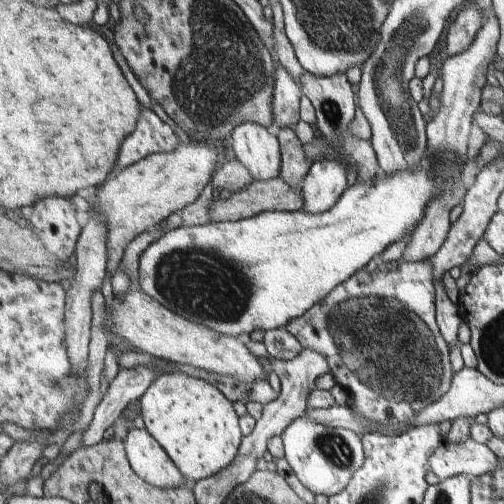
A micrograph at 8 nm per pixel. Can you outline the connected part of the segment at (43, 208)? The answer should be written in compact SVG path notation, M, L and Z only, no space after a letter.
M52 196L42 198L34 212L34 224L40 236L46 240L48 248L56 252L62 263L77 254L77 247L83 234L82 224L78 220L78 210L72 198Z

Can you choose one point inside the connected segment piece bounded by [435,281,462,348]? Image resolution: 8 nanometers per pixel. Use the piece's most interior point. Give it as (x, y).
(447, 314)

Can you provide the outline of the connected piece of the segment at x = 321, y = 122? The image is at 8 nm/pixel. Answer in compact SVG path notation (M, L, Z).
M307 73L302 78L302 86L306 96L314 102L318 114L317 133L324 135L335 148L343 155L343 159L358 166L358 181L374 182L376 176L382 173L380 160L373 141L356 138L350 132L352 122L358 117L359 94L354 92L352 80L349 74L336 74L332 77L322 77Z

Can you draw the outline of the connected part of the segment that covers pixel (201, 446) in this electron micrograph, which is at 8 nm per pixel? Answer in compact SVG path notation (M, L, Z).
M186 372L160 376L141 399L147 430L159 440L191 485L212 478L236 462L244 432L234 402L218 386Z

